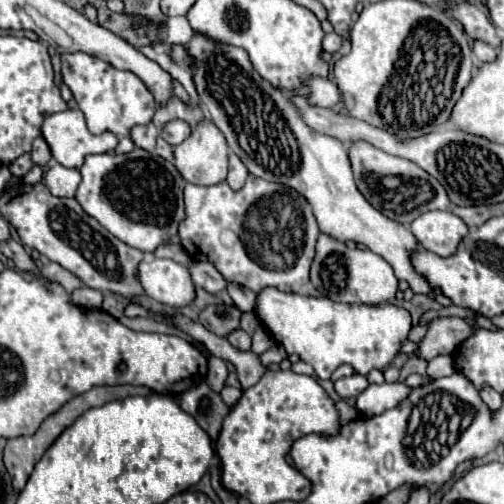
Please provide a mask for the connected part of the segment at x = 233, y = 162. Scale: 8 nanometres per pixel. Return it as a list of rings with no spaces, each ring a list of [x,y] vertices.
[[[229,153],[229,175],[227,175],[229,187],[231,189],[241,189],[245,185],[247,175],[249,175],[249,171],[243,165],[243,161],[235,153]]]

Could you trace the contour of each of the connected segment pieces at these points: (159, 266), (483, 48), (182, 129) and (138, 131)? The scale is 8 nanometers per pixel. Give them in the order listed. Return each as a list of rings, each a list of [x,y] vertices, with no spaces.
[[[149,259],[137,265],[137,279],[147,297],[167,305],[183,307],[195,299],[195,285],[185,265],[173,259]]]
[[[475,41],[475,45],[473,45],[473,53],[477,55],[477,59],[479,59],[481,63],[489,63],[491,59],[495,59],[497,49],[491,47],[491,45],[485,43],[485,41]]]
[[[173,119],[173,121],[165,123],[165,127],[163,127],[163,131],[161,131],[161,137],[163,137],[169,145],[173,145],[173,147],[179,145],[181,141],[185,141],[187,135],[191,135],[191,127],[189,127],[185,121],[181,121],[181,119]]]
[[[153,123],[147,125],[135,125],[129,131],[129,137],[133,139],[133,143],[145,151],[153,151],[155,149],[155,141],[159,137],[159,129]]]

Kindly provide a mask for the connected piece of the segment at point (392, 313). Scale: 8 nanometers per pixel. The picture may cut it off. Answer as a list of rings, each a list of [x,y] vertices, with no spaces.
[[[265,287],[257,293],[255,315],[289,355],[297,353],[301,361],[313,365],[319,379],[329,379],[341,363],[353,365],[361,375],[367,375],[371,369],[385,371],[399,353],[401,341],[405,341],[411,331],[409,311],[391,303],[375,307],[345,305],[327,297],[285,293],[275,287]]]

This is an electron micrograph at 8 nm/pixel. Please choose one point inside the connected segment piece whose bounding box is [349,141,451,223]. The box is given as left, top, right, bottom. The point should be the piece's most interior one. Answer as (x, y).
(401, 190)

